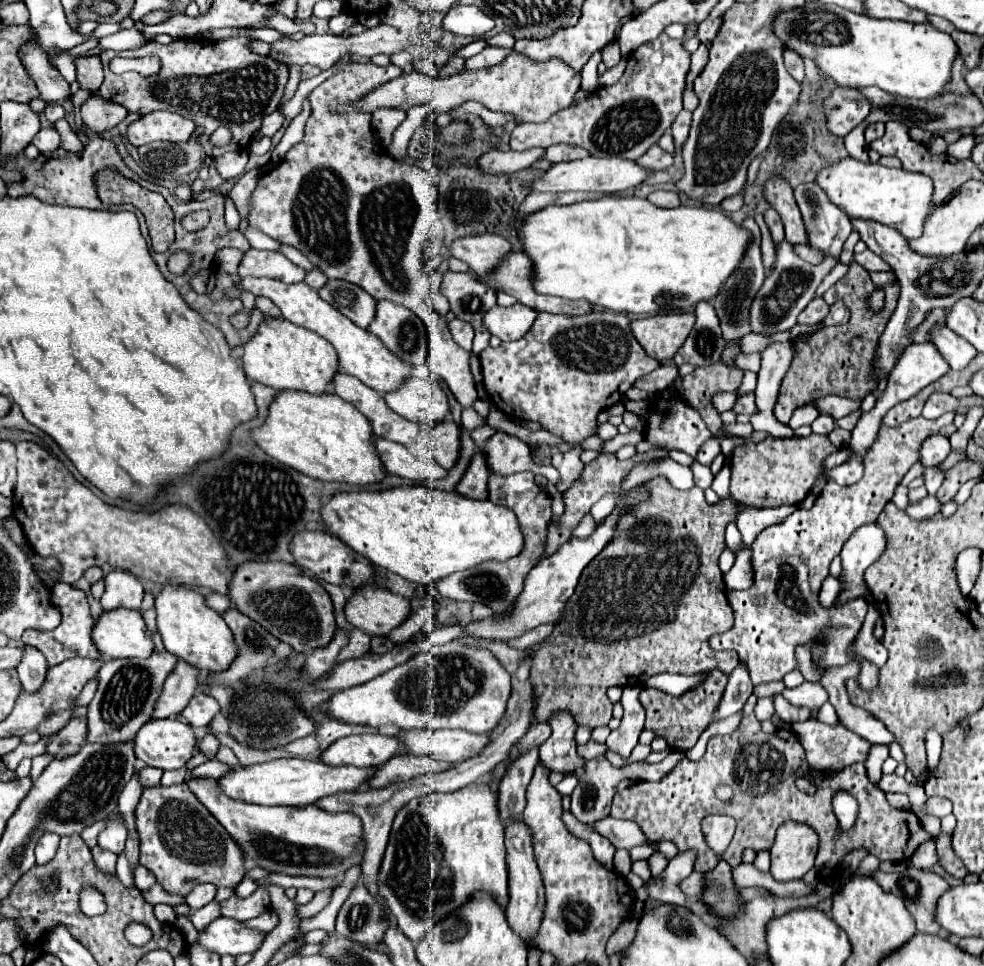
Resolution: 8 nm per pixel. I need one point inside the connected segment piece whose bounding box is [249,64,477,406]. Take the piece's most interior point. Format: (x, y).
(358, 215)

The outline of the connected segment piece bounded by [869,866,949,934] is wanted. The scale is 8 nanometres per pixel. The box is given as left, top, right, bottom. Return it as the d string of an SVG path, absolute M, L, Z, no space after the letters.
M909 866L905 872L873 870L869 876L877 880L885 892L891 892L905 900L905 908L915 918L919 932L939 932L939 924L935 924L931 908L935 908L935 900L939 898L939 894L949 888L949 884L939 874Z

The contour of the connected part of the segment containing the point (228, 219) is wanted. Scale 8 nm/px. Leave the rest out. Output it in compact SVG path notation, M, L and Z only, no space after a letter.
M227 198L225 200L225 224L229 230L235 230L235 228L239 228L239 222L241 222L241 218L235 210L235 204L233 204L233 200Z

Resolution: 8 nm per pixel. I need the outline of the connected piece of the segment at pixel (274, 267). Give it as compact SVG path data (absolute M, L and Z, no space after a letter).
M247 250L241 264L239 264L239 278L255 276L255 278L273 278L281 282L301 282L305 278L305 270L295 266L287 256L281 252L269 252L269 250Z

